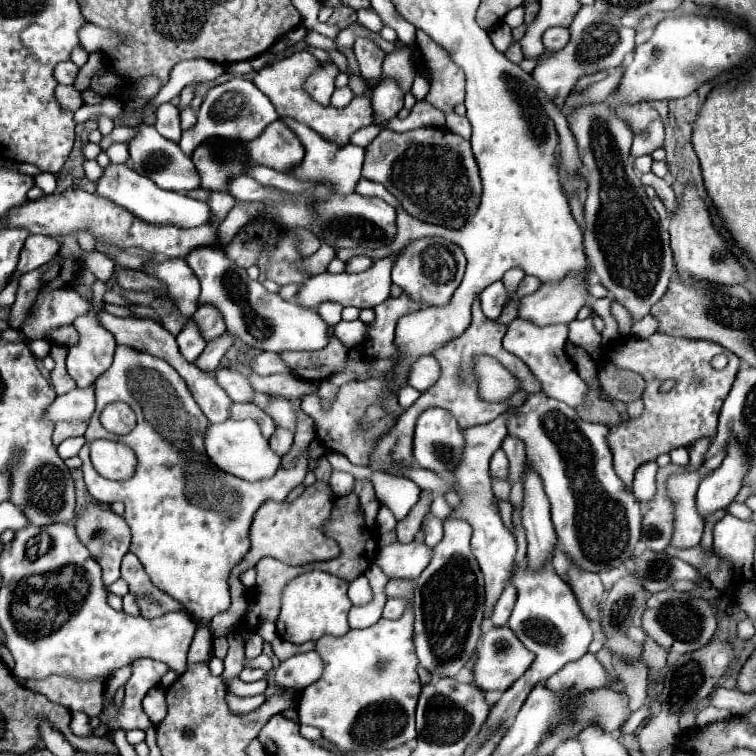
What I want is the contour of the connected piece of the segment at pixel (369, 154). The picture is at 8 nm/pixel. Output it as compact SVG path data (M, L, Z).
M420 127L406 133L380 131L366 147L362 177L382 183L416 219L460 229L480 205L482 185L470 143L442 127Z

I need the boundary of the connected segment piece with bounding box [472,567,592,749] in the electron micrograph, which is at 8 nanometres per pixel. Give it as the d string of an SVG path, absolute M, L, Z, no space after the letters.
M518 567L516 573L512 575L512 585L518 591L518 599L516 599L514 611L508 619L508 627L516 633L516 637L524 643L524 647L536 655L536 659L526 669L526 673L530 673L530 675L524 673L508 691L502 693L500 701L492 707L490 717L484 723L476 743L472 743L474 749L478 749L478 743L488 737L490 727L500 723L502 719L512 719L520 711L528 693L538 683L544 683L550 675L554 675L566 663L580 659L588 651L588 645L592 641L590 621L586 621L582 609L578 609L574 593L556 575L556 571L552 567L546 567L546 571L526 571L526 567Z

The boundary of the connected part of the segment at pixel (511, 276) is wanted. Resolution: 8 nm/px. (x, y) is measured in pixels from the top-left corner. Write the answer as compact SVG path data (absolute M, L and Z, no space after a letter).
M518 267L506 271L506 275L502 277L502 283L504 283L506 291L508 291L508 301L512 301L516 297L516 289L518 289L518 285L520 285L522 279L524 279L524 271L518 269Z

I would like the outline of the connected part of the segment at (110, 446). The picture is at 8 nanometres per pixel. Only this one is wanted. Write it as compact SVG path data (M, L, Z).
M94 439L88 441L88 445L90 445L90 459L102 477L120 481L128 479L134 473L136 457L134 451L130 451L130 447L108 439Z

